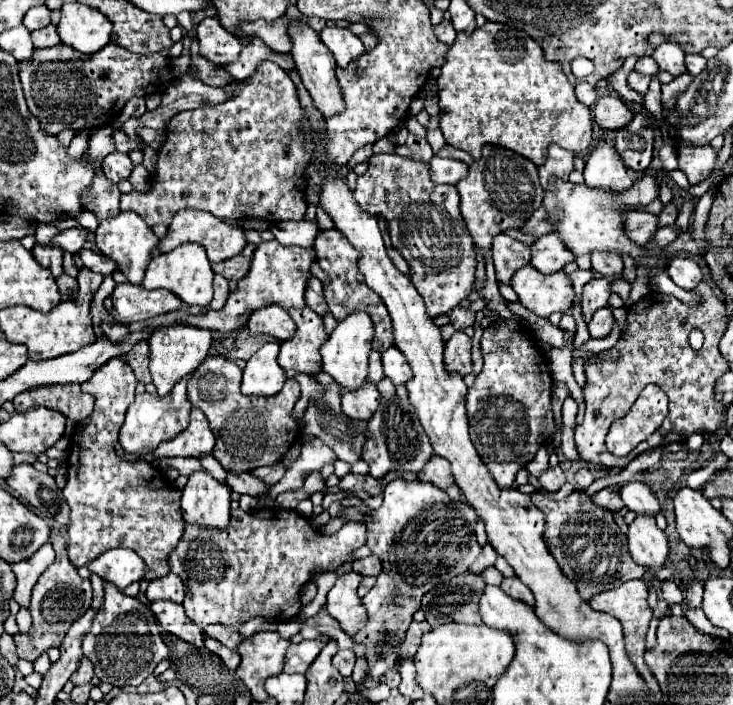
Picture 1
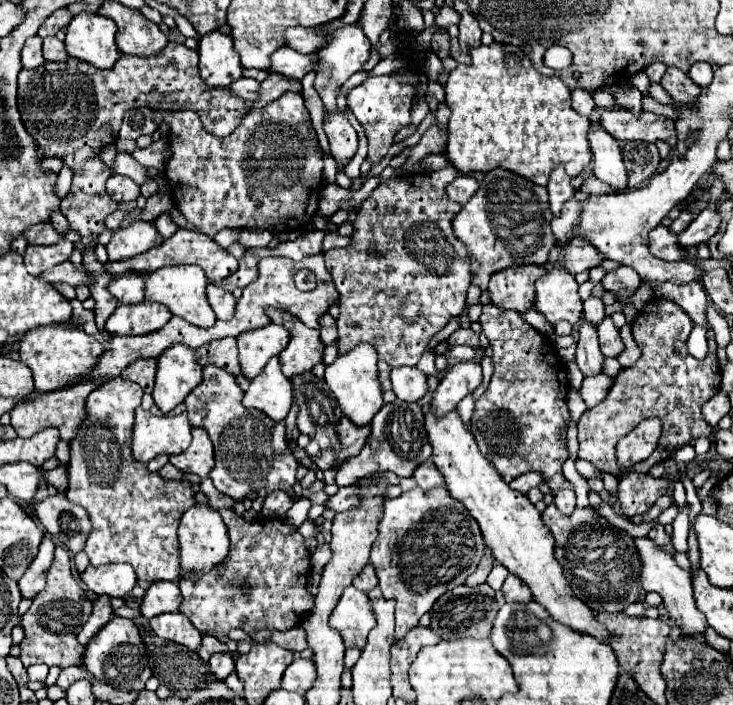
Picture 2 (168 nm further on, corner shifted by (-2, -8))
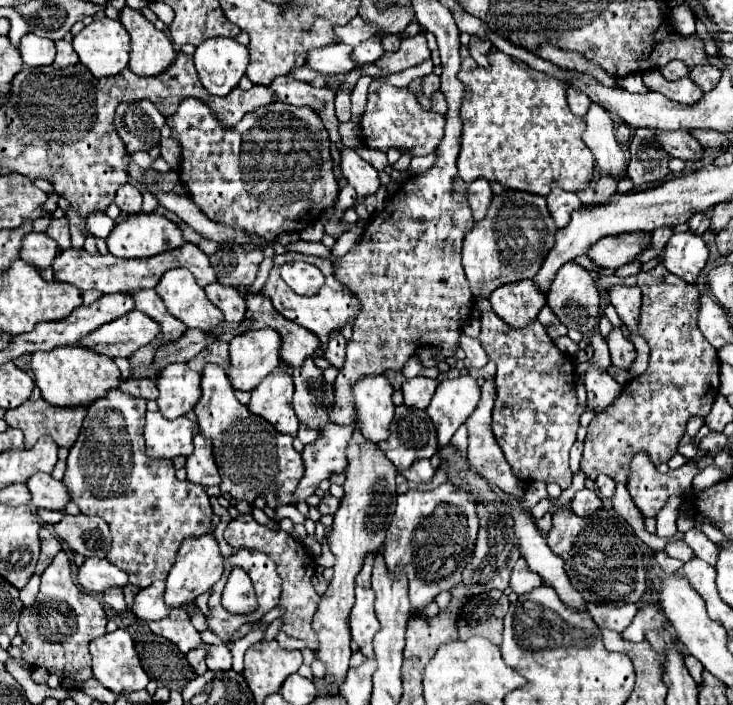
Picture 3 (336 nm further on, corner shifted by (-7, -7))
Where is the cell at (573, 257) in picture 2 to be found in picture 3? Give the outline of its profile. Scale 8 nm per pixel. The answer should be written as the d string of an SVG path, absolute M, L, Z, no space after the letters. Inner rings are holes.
M619 234L619 236L607 236L601 238L595 246L589 248L587 256L603 268L621 268L629 262L633 262L645 248L639 246L639 234Z

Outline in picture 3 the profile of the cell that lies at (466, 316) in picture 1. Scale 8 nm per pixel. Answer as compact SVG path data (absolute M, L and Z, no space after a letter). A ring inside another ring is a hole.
M463 334L461 336L461 350L465 352L465 368L467 370L483 368L489 362L489 358L487 358L487 354L477 338L469 338Z

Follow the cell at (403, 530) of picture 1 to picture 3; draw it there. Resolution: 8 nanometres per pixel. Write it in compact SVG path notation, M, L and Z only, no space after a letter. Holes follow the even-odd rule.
M451 482L431 492L407 490L397 496L397 508L387 530L383 556L389 570L401 564L407 572L413 614L421 614L421 608L433 602L439 592L451 590L461 582L461 572L475 548L477 530L479 518L475 514L475 504L469 500L467 492L457 490Z

